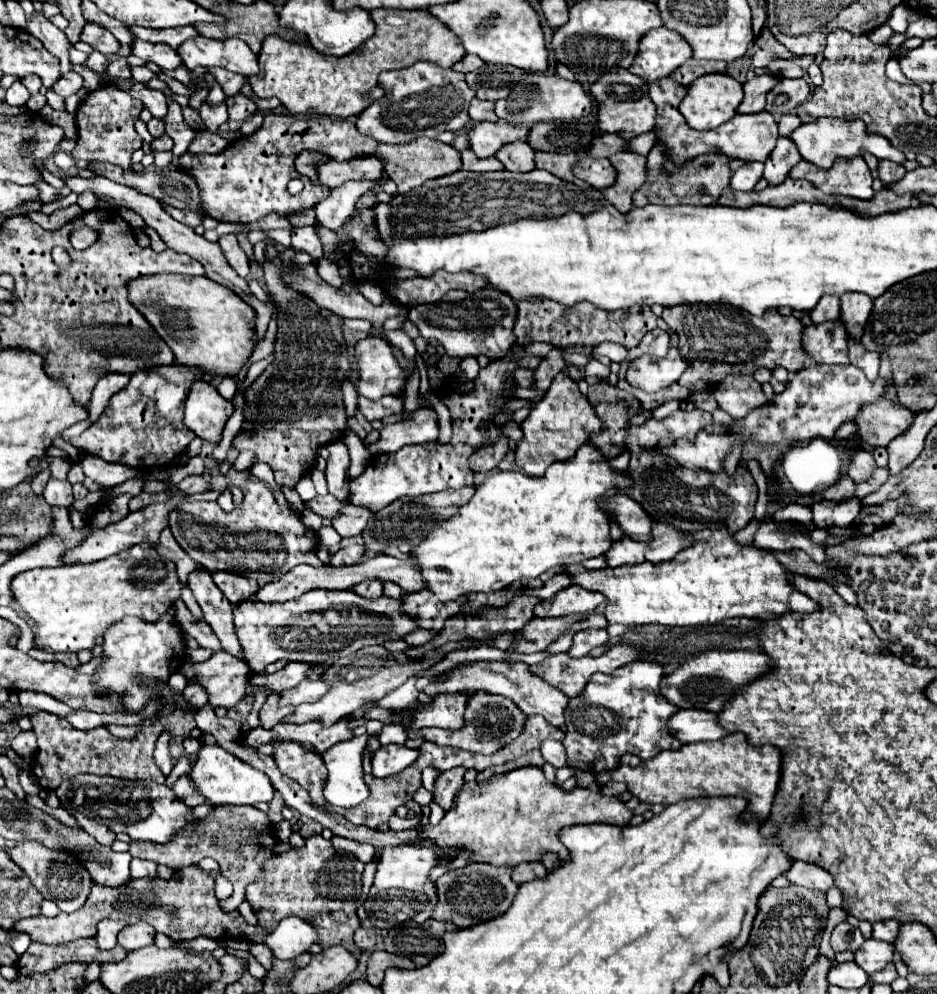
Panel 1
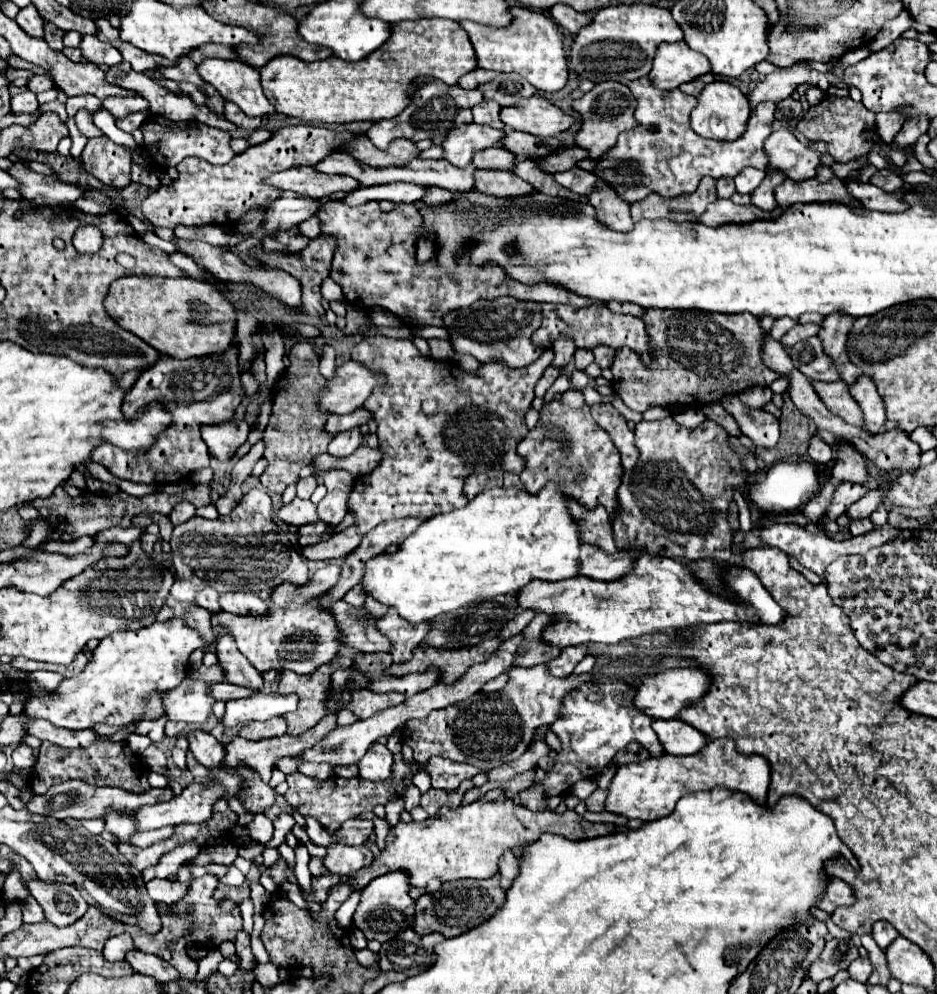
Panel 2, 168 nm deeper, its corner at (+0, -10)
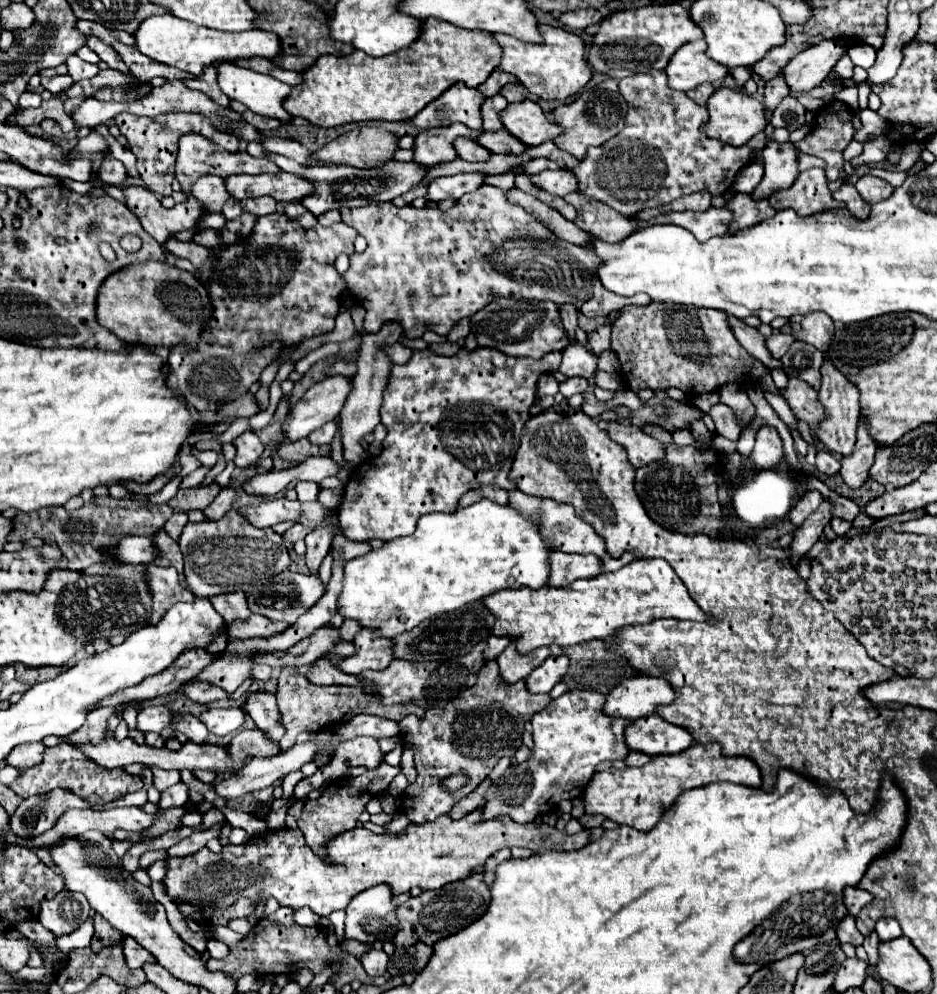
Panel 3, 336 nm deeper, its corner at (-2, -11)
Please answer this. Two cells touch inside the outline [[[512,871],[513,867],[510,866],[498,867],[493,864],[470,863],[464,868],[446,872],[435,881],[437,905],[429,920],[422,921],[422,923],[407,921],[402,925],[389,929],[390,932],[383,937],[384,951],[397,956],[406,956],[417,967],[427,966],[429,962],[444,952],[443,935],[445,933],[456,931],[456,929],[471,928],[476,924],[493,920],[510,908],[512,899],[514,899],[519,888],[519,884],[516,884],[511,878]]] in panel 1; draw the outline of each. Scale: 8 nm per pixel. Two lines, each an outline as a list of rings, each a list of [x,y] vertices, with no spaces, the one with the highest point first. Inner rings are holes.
[[[470,863],[464,868],[446,872],[435,881],[437,905],[432,919],[451,922],[457,929],[463,929],[498,918],[510,908],[518,892],[519,884],[512,880],[512,871],[510,866]]]
[[[432,917],[422,923],[407,921],[389,929],[383,937],[384,951],[406,956],[417,967],[427,966],[444,952],[443,935],[456,929],[453,923],[436,921]]]

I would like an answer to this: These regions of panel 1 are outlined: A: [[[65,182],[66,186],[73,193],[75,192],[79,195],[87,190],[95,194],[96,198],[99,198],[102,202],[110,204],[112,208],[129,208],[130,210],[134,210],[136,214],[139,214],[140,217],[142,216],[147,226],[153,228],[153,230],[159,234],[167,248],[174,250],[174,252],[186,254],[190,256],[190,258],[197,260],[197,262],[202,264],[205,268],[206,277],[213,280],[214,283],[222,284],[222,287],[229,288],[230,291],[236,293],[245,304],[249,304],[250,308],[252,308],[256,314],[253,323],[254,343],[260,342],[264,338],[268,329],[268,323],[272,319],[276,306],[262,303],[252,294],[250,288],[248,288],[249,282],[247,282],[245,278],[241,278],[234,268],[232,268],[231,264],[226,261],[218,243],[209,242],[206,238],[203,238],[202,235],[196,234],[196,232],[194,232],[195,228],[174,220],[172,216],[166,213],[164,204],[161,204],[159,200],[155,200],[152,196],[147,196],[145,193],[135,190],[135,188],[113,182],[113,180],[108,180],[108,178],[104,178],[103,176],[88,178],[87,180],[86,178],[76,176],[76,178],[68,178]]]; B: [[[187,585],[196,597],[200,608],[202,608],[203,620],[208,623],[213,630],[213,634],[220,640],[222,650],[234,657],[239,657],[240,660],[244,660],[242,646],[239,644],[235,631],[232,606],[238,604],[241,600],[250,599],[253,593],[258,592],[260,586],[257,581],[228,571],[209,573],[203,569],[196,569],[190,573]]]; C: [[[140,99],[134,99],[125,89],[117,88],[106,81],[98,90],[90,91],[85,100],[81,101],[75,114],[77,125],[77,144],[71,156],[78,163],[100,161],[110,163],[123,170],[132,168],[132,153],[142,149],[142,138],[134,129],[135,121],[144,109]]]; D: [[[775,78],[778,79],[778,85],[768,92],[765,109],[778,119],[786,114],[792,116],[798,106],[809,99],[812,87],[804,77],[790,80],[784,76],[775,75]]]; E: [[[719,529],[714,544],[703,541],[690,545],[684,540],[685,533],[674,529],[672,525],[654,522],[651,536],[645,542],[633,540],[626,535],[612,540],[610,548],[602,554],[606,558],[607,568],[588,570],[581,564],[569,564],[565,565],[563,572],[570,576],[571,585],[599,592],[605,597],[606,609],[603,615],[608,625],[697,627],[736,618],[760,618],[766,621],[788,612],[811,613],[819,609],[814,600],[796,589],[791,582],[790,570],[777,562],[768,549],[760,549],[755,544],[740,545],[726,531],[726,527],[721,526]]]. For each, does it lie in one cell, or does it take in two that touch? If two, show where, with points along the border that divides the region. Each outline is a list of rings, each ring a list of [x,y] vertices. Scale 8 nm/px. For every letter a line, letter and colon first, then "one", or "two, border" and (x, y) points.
A: one
B: two, border (211, 573), (213, 583), (232, 605)
C: one
D: one
E: two, border (689, 545), (683, 547), (668, 559), (658, 562), (645, 561), (607, 568)

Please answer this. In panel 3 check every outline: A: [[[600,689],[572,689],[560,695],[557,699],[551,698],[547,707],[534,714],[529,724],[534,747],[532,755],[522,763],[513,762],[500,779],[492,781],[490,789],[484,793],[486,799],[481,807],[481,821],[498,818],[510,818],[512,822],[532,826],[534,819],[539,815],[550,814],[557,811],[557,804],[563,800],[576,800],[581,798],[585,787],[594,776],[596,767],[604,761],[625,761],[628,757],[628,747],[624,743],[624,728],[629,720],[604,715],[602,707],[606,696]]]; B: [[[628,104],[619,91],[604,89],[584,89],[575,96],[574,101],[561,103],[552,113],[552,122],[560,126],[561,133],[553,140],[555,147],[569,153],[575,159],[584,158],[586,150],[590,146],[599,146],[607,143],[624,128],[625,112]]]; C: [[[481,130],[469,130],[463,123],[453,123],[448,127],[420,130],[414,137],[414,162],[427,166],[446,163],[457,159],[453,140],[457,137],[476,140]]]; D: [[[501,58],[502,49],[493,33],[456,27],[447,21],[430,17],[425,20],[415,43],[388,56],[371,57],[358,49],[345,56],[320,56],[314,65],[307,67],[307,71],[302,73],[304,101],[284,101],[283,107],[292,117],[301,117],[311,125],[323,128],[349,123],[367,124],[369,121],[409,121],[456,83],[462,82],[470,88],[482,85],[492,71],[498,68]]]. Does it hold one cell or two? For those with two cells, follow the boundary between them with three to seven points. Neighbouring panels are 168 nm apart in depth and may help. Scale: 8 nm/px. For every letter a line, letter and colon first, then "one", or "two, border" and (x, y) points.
A: one
B: one
C: one
D: one

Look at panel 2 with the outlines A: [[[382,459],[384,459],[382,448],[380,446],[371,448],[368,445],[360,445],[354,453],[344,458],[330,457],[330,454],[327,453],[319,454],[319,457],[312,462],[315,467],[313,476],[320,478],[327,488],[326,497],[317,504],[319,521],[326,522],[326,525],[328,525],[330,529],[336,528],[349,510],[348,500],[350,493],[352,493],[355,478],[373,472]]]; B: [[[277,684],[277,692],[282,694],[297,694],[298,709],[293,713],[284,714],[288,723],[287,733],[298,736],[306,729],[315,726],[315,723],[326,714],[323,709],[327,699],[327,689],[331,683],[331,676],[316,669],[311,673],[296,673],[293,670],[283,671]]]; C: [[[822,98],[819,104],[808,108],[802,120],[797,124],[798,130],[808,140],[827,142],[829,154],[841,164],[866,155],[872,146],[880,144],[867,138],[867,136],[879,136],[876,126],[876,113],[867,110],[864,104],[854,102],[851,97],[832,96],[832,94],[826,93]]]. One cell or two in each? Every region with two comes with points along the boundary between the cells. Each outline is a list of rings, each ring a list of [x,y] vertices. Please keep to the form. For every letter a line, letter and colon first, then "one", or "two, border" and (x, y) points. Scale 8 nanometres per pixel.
A: two, border (320, 477), (319, 475), (324, 470), (331, 468), (343, 468), (355, 477)
B: one
C: one

